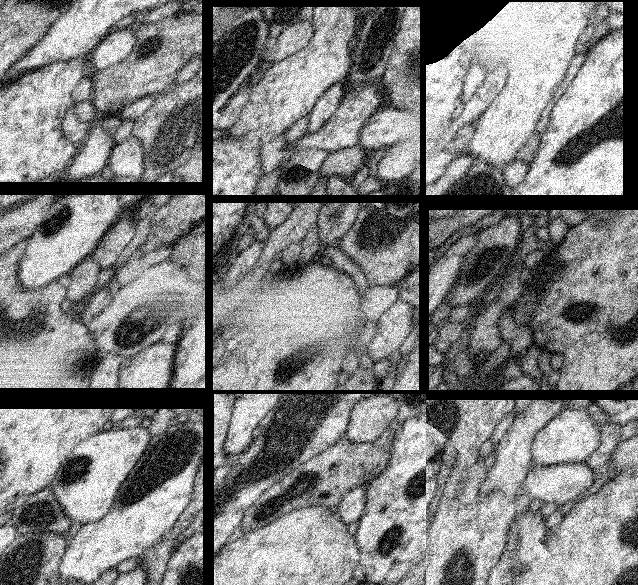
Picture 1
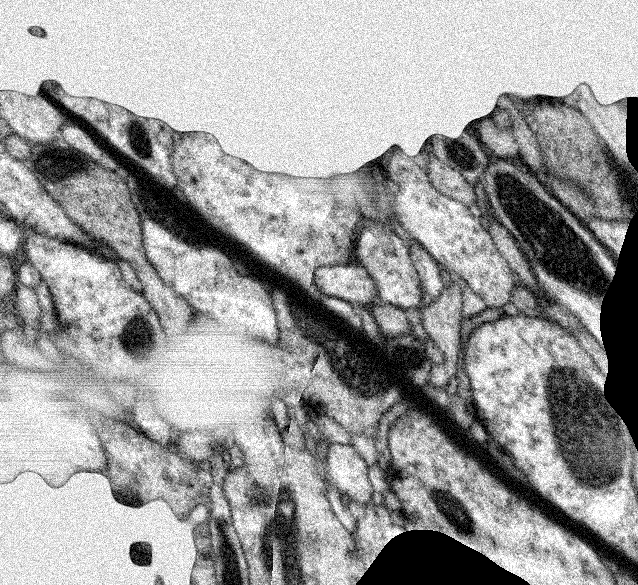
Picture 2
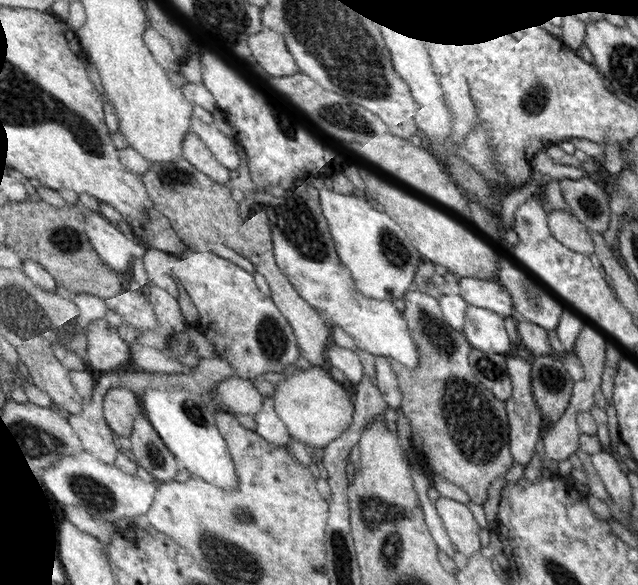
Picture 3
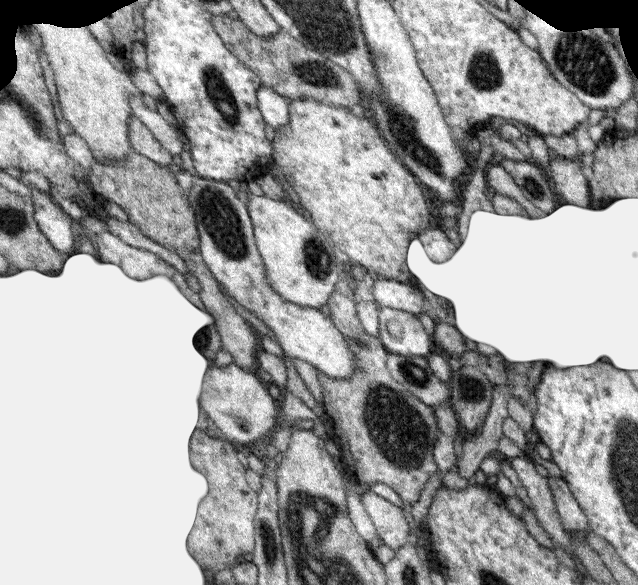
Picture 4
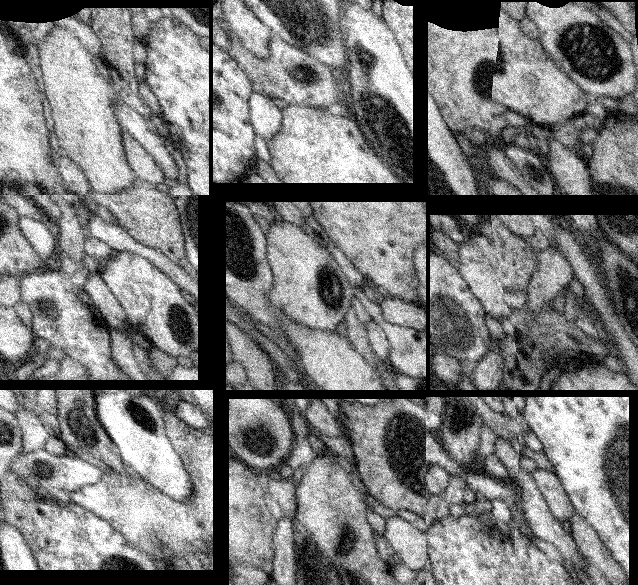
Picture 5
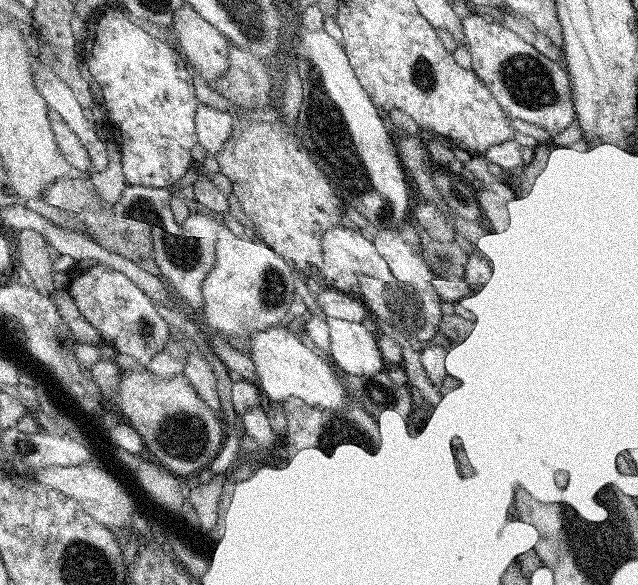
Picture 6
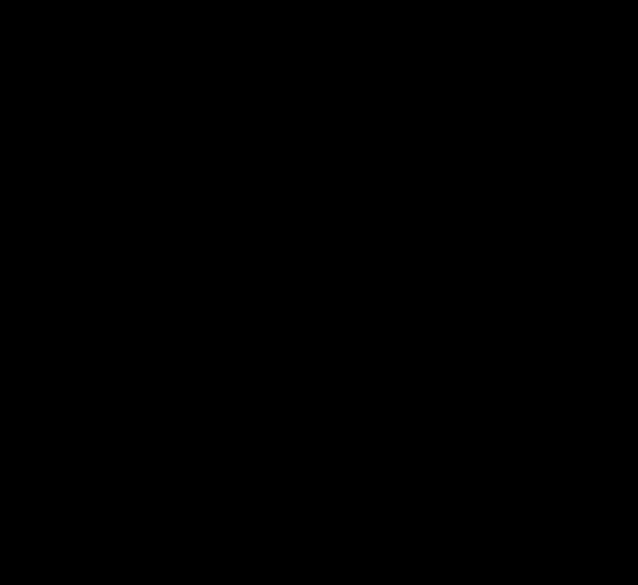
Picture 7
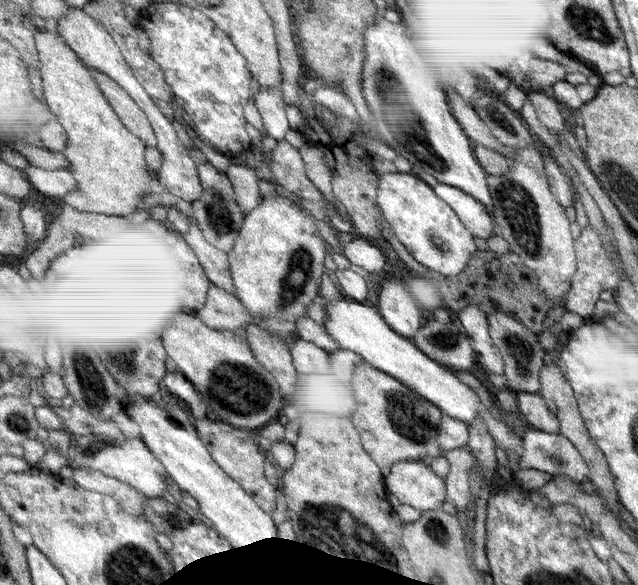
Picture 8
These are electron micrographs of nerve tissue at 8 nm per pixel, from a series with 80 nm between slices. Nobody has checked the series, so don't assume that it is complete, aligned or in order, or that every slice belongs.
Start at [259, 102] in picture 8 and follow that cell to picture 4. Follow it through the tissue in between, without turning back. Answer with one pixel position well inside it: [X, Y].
[275, 107]

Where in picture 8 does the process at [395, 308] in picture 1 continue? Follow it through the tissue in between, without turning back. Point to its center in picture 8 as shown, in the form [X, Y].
[415, 483]

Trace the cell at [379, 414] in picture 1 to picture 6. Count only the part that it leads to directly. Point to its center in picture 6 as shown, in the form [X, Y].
[208, 49]

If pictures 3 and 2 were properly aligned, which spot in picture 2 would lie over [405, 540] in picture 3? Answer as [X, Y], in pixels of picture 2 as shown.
[298, 489]

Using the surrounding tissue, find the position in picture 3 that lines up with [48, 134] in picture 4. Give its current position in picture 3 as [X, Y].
[101, 150]

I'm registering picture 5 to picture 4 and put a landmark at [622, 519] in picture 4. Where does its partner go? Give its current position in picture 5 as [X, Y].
[612, 512]

